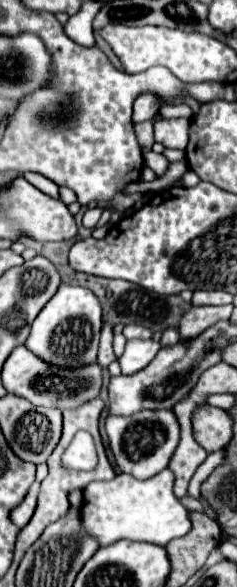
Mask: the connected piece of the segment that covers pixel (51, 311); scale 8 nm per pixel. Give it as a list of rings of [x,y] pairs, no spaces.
[[[62,283],[54,299],[50,299],[50,303],[34,319],[30,335],[24,345],[30,347],[30,351],[48,365],[78,369],[96,363],[100,329],[102,329],[102,309],[98,297],[86,287]]]

